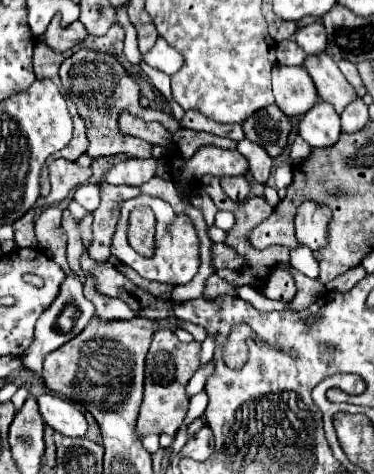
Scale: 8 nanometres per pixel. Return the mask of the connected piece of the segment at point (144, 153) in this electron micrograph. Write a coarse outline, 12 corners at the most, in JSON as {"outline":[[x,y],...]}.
{"outline":[[78,49],[60,81],[86,119],[90,157],[152,157],[152,143],[118,131],[128,109],[171,133],[172,115],[140,107],[114,55]]}

